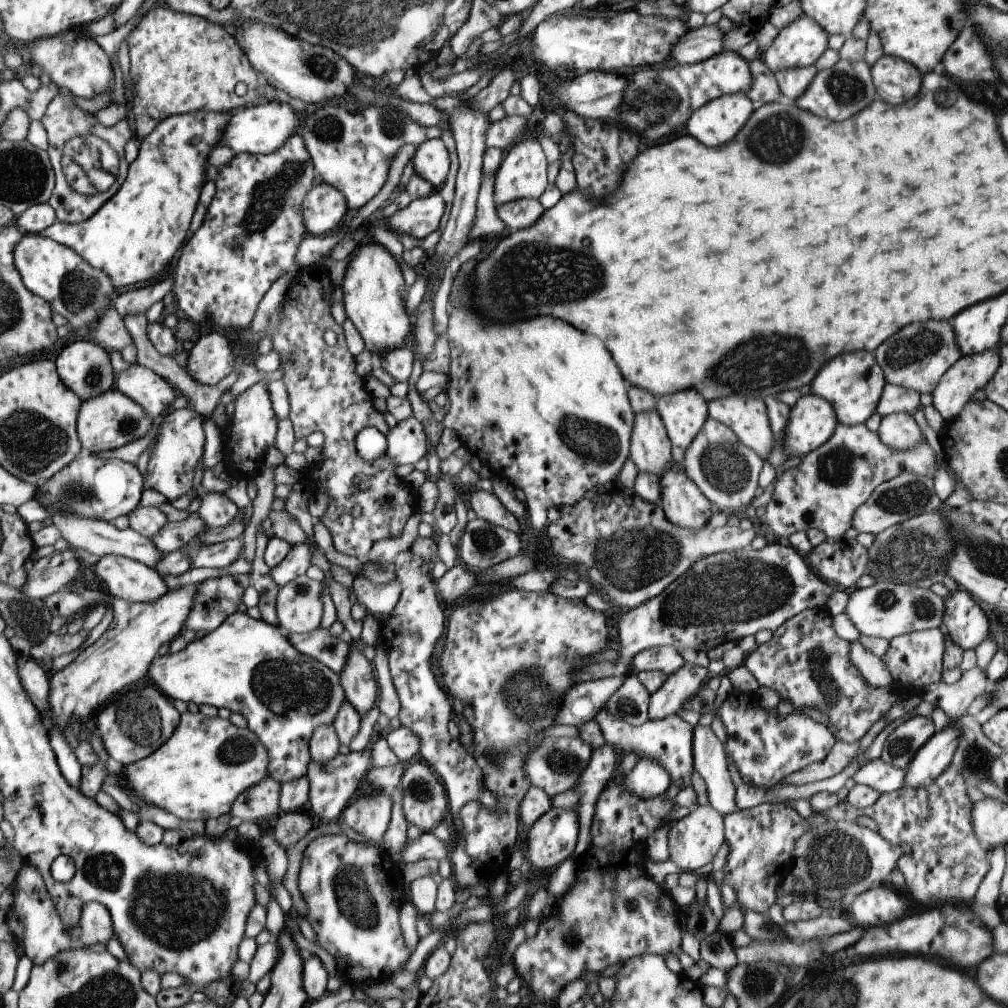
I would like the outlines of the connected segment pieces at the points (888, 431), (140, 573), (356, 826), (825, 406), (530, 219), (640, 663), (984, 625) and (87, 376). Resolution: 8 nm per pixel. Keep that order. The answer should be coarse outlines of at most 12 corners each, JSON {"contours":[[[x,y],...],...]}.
{"contours":[[[885,415],[877,434],[885,446],[912,449],[924,440],[913,416]],[[106,554],[96,580],[112,597],[152,603],[169,590],[155,569]],[[386,792],[362,797],[340,822],[382,845],[391,822]],[[814,394],[791,408],[776,470],[791,456],[824,445],[839,421],[830,402]],[[538,199],[497,206],[511,232],[533,226],[544,212]],[[663,645],[640,652],[630,672],[670,676],[685,664],[678,650]],[[966,590],[944,600],[943,630],[962,651],[991,636]],[[76,342],[55,360],[81,402],[115,387],[109,353]]]}

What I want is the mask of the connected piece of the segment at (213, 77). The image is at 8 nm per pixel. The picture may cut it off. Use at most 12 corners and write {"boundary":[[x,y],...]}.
{"boundary":[[156,6],[126,38],[138,143],[278,100],[230,30]]}

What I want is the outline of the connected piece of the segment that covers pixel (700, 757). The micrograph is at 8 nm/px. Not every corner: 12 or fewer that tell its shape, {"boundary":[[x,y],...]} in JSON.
{"boundary":[[693,728],[693,764],[720,814],[737,811],[725,746]]}

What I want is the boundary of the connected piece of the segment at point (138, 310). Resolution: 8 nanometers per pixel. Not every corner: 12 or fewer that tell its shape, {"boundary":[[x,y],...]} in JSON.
{"boundary":[[170,277],[153,286],[116,295],[122,319],[142,315],[172,288]]}

